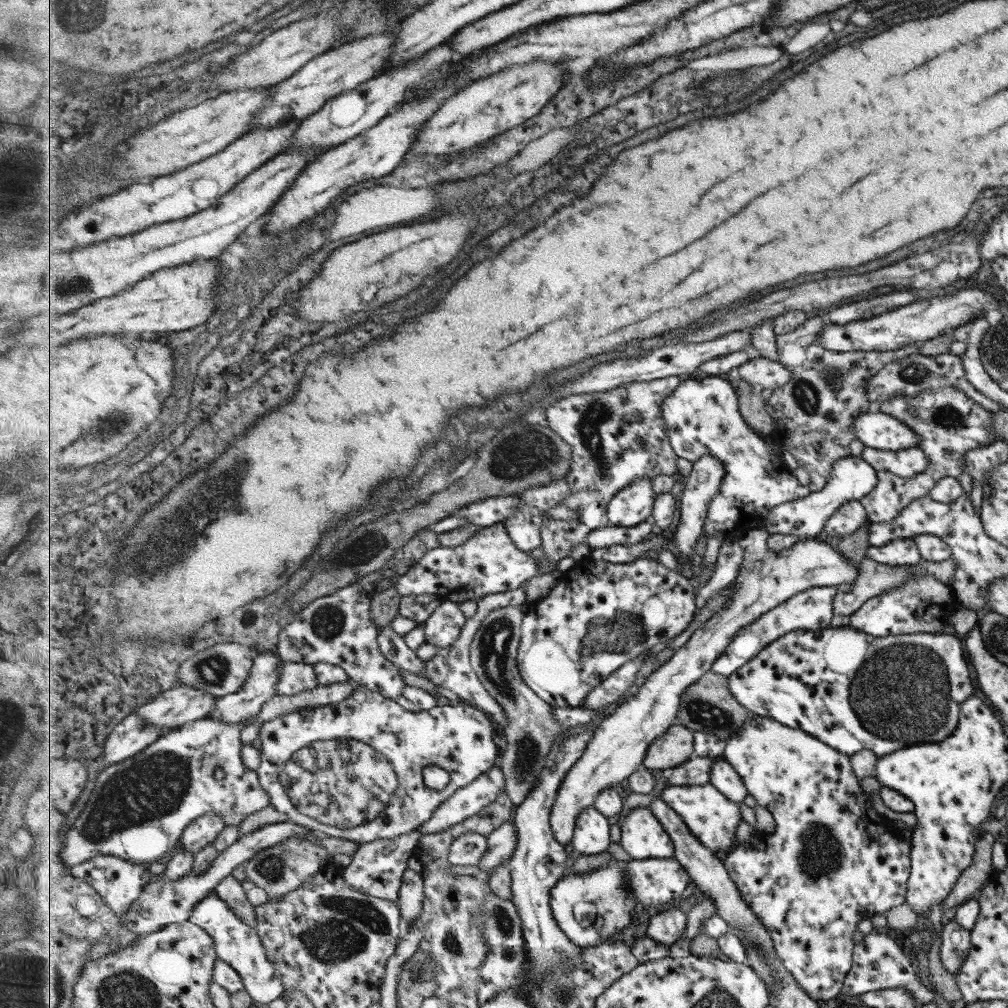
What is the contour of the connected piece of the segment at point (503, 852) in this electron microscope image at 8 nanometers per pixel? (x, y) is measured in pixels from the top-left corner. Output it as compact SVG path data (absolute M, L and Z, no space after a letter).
M512 820L507 821L488 836L488 850L479 861L479 868L485 872L508 863L517 851L517 826Z

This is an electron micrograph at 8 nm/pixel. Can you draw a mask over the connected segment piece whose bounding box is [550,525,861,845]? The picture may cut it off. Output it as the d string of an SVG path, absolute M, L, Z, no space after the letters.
M762 526L748 530L738 535L739 542L745 552L745 561L737 579L737 588L731 596L731 600L725 604L725 608L717 610L711 620L707 620L702 629L698 629L689 640L686 646L681 647L673 655L673 658L663 664L657 672L647 678L647 682L639 687L637 694L631 696L622 704L618 703L612 716L602 717L598 721L598 730L595 732L589 746L587 746L582 759L575 764L574 768L567 774L559 790L558 798L555 801L550 823L554 829L554 837L561 843L572 844L575 829L578 826L579 815L584 810L593 807L595 799L599 798L607 787L624 786L632 775L641 770L647 751L650 750L651 744L660 736L666 734L675 724L677 724L679 709L682 706L683 695L687 688L699 682L707 672L711 671L719 657L725 653L726 648L730 647L731 642L738 636L745 626L759 622L761 618L768 617L769 612L776 606L793 598L799 593L805 592L811 587L837 586L837 584L853 583L859 571L860 564L848 562L846 557L831 544L830 541L821 542L813 538L801 540L791 548L781 554L769 551L768 539L772 535Z

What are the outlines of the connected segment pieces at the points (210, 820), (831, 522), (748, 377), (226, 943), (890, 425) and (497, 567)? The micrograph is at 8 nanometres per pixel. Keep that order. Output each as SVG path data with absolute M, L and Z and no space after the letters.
M207 813L202 818L195 819L190 828L183 833L183 844L179 850L193 851L193 854L197 854L205 845L214 843L226 826L221 813Z
M851 500L839 507L826 521L823 532L827 538L836 541L840 538L854 534L854 531L866 521L866 512L858 501Z
M757 357L738 368L741 379L751 385L773 390L783 387L793 378L793 371L785 367L782 362Z
M215 890L195 905L190 921L205 928L214 937L218 958L223 959L236 972L239 972L245 984L245 990L255 1004L261 1003L269 1006L285 994L286 989L282 976L278 973L274 961L267 956L266 945L263 944L258 929L237 916L234 909Z
M877 410L863 413L855 418L854 430L855 438L864 447L875 448L875 450L898 451L915 447L919 443L919 438L913 434L911 428L895 417Z
M499 522L491 527L483 527L468 542L456 547L439 547L415 564L396 584L397 594L424 595L436 594L439 600L467 602L479 600L485 595L513 591L521 588L529 579L539 573L538 562L531 554L520 550L508 536L506 522Z

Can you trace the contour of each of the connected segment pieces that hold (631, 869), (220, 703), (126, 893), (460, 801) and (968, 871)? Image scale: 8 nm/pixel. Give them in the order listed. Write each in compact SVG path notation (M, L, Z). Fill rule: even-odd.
M677 857L645 859L629 862L623 870L635 901L650 910L660 910L676 904L685 886L692 881Z
M277 652L259 654L255 659L246 686L239 692L218 697L215 701L215 709L209 713L209 717L223 720L227 724L242 724L253 716L257 717L263 705L273 696L279 694L279 665L281 663L283 660Z
M101 855L83 862L71 869L74 877L83 879L99 896L110 906L117 916L124 916L129 912L129 906L141 896L146 884L155 880L149 868L149 862L137 863L136 861L123 860L117 856Z
M494 766L486 775L479 776L479 780L455 792L447 802L440 802L434 818L418 829L421 830L421 834L427 835L461 824L464 820L479 814L485 806L493 804L499 798L499 794L506 790L506 784L503 770Z
M985 832L980 833L975 840L971 864L961 872L951 889L943 900L943 910L951 906L960 905L967 899L977 895L979 888L990 878L993 872L991 866L991 847L994 843L993 836Z

